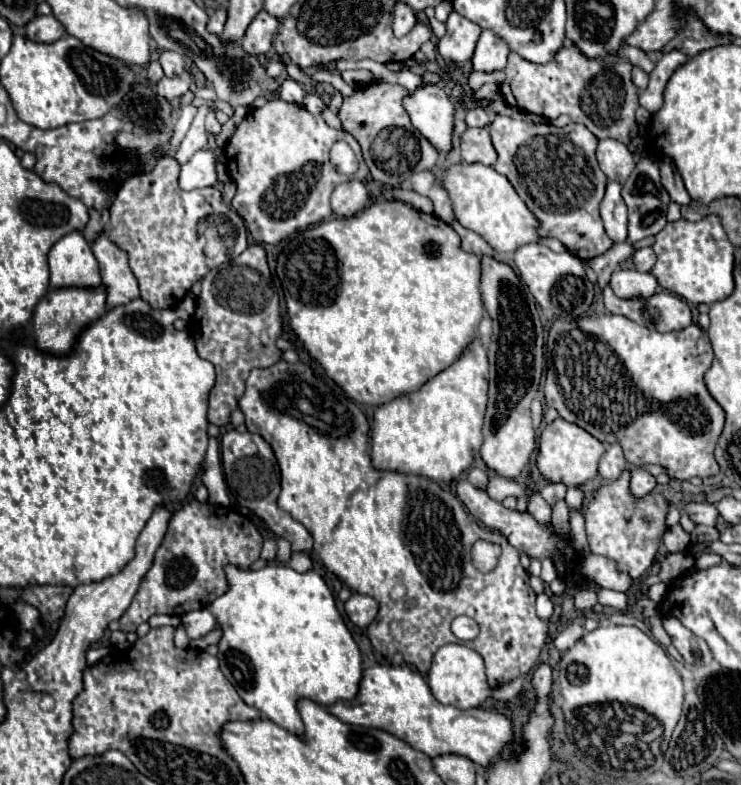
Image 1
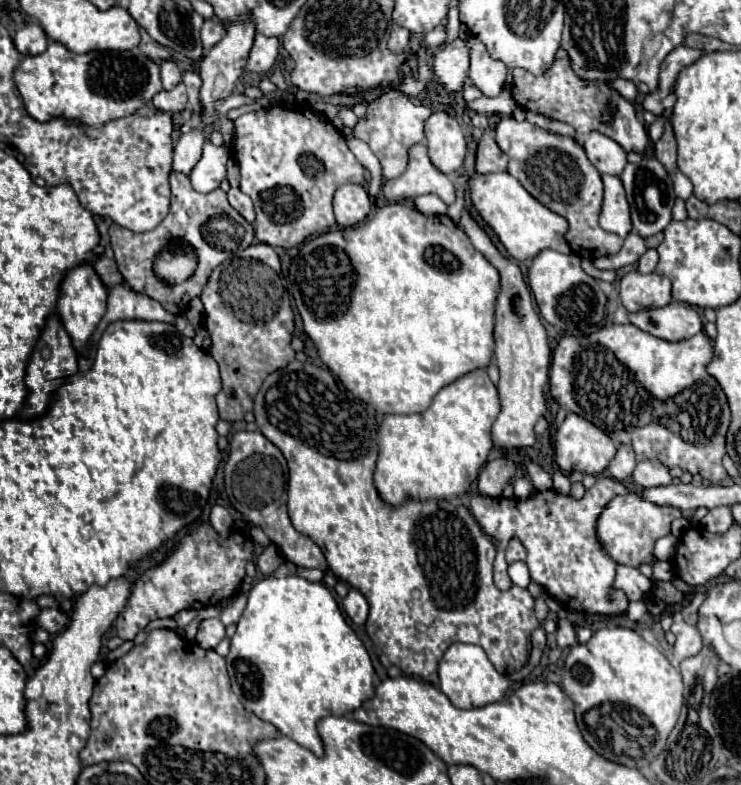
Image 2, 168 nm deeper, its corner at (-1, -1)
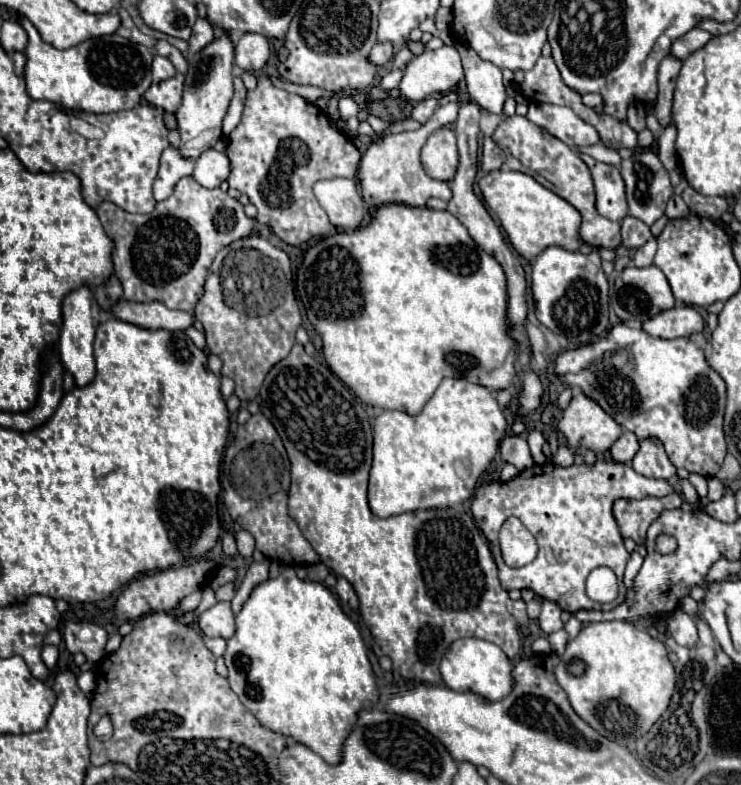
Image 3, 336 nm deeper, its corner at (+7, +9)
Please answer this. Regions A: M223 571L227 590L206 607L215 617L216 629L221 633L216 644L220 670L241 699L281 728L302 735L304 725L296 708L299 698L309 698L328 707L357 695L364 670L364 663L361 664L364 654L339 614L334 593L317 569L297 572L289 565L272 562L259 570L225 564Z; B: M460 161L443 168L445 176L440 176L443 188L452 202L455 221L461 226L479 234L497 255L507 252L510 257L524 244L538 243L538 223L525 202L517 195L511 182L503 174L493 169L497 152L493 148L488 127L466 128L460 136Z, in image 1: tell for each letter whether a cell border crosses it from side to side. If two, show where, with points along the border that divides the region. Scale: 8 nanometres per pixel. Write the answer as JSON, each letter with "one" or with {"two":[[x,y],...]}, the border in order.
{"A":"one","B":{"two":[[461,160],[469,163],[479,162],[491,166]]}}

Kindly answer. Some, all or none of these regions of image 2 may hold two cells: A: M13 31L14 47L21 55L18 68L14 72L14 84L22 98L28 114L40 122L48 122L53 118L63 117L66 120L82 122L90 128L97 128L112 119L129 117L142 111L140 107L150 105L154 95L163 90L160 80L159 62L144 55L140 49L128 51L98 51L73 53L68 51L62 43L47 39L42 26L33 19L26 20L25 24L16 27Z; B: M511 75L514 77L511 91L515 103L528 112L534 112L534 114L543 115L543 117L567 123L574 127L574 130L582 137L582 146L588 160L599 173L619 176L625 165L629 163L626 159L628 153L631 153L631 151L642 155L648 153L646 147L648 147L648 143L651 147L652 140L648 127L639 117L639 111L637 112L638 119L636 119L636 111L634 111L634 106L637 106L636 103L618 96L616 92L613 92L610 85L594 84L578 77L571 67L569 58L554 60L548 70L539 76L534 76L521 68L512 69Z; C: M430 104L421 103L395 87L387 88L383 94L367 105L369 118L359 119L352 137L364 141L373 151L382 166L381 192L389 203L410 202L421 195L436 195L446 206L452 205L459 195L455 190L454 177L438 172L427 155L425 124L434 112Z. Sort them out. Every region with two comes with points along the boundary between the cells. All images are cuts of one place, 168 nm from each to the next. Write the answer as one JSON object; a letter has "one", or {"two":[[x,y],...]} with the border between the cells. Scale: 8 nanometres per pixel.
{"A":{"two":[[49,40],[46,48],[38,54],[27,54],[22,57]]},"B":{"two":[[582,137],[590,130],[597,130],[609,136],[627,153]]},"C":{"two":[[423,141],[415,142],[406,151],[403,156],[404,168],[399,174],[384,178]]}}

